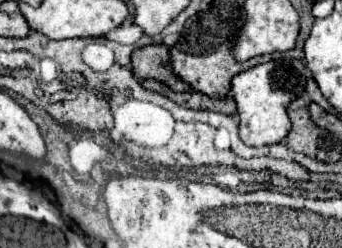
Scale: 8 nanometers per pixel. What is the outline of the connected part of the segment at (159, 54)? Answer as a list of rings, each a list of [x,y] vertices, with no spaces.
[[[147,45],[141,49],[135,49],[131,55],[131,65],[133,65],[133,77],[137,81],[143,79],[157,79],[171,87],[173,91],[189,91],[189,85],[185,85],[181,79],[177,79],[171,69],[167,59],[167,47],[165,45]]]

